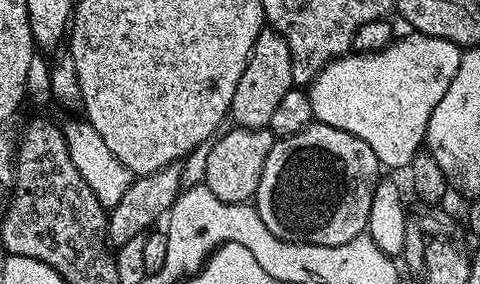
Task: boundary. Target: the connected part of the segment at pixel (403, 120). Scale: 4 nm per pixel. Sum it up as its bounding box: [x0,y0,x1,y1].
[307,31,464,157]

